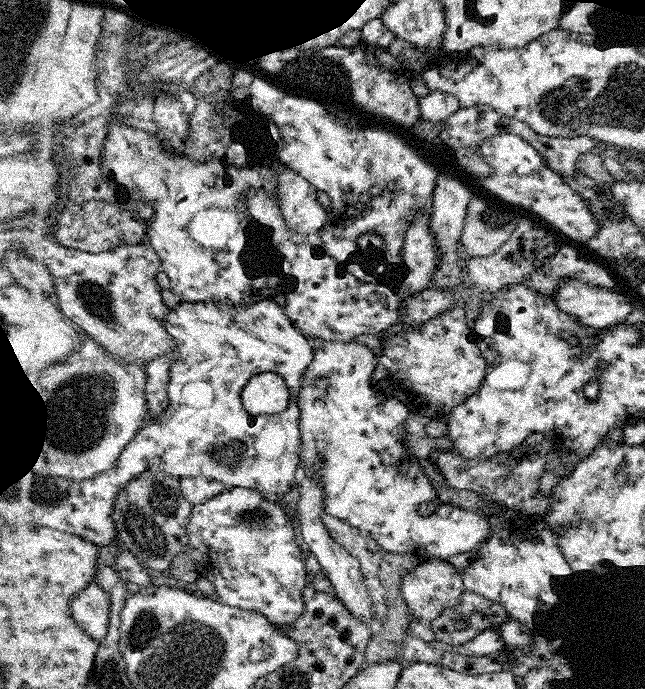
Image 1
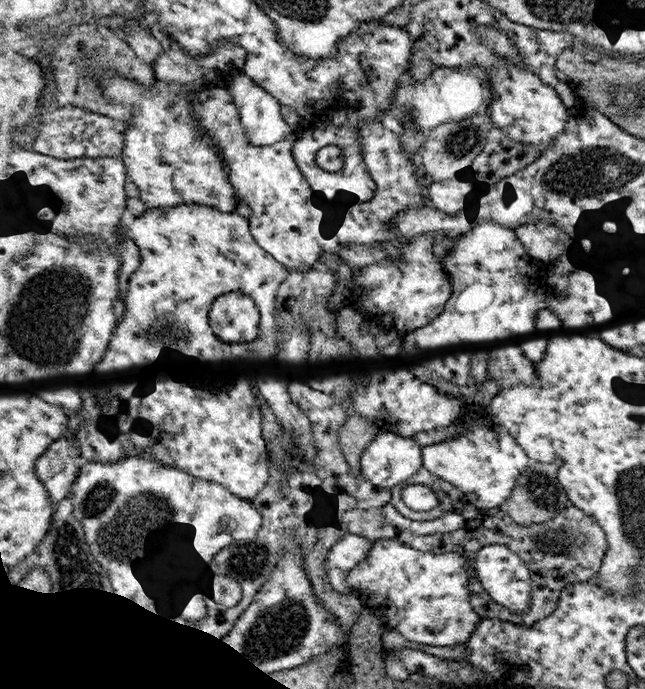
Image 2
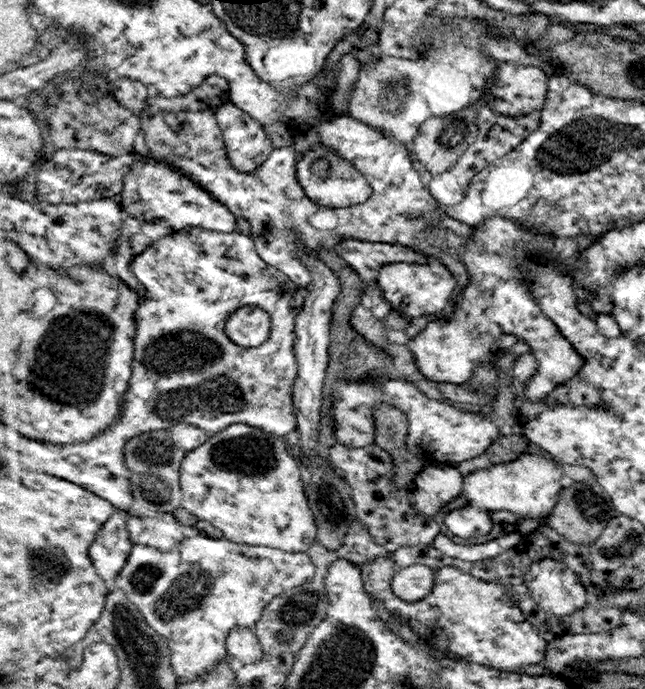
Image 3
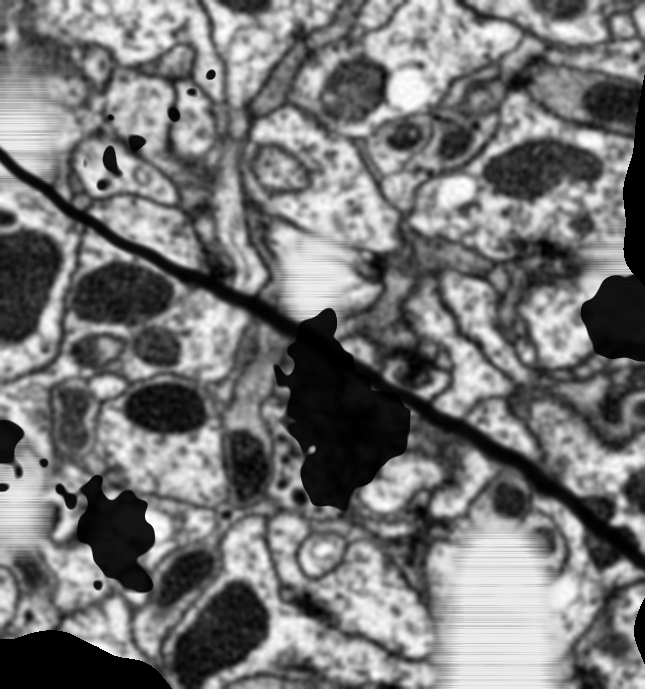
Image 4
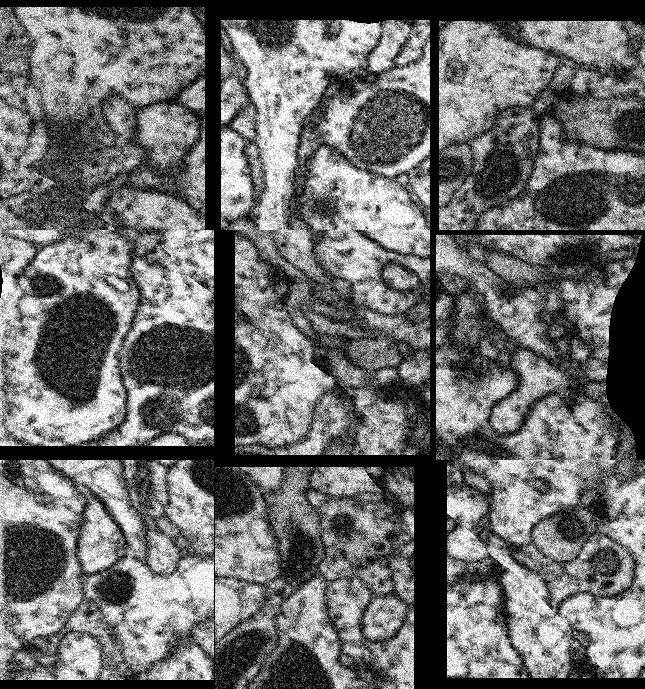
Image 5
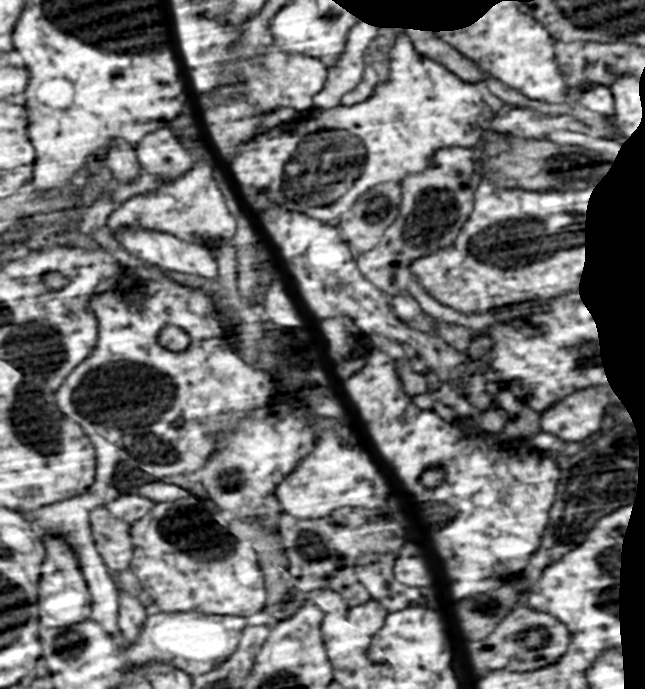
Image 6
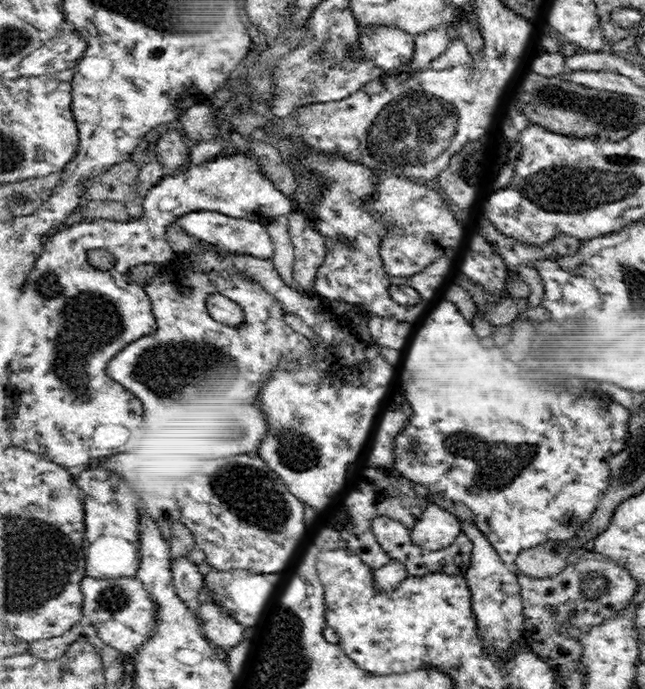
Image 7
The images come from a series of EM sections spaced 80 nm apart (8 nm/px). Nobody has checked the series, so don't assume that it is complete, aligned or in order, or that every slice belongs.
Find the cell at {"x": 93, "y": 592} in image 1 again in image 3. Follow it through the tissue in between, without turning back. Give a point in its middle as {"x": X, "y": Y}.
{"x": 112, "y": 553}

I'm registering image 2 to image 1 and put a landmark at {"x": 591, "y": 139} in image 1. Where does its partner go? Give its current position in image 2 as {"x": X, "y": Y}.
{"x": 570, "y": 31}

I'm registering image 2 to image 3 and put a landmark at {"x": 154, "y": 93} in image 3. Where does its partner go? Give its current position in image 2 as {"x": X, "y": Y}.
{"x": 175, "y": 58}

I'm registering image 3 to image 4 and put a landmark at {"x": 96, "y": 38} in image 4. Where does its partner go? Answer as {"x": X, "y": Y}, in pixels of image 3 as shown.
{"x": 133, "y": 81}

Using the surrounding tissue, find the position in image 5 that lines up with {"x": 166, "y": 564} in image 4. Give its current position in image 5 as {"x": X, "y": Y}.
{"x": 226, "y": 639}

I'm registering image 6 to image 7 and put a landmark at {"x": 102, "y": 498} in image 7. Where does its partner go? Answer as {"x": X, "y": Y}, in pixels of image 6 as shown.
{"x": 59, "y": 546}

